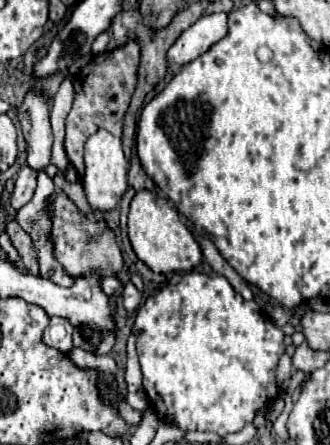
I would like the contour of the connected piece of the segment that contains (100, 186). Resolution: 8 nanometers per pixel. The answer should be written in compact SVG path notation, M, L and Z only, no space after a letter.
M100 128L96 134L92 134L84 144L84 166L86 166L86 172L82 178L82 188L88 198L88 204L94 210L102 210L102 212L116 208L118 200L124 196L124 192L128 188L128 184L126 184L128 160L124 156L120 138L112 136L104 128Z

